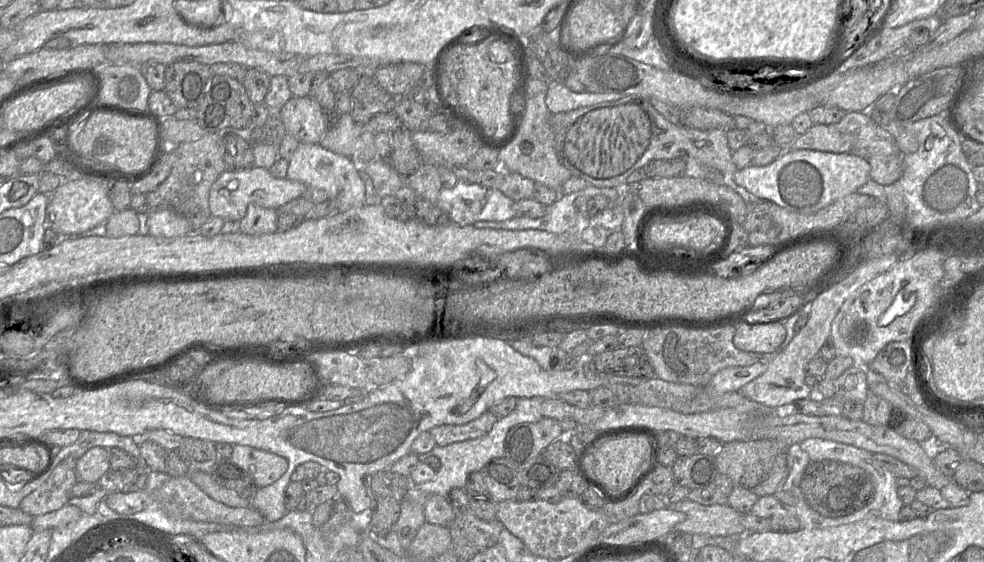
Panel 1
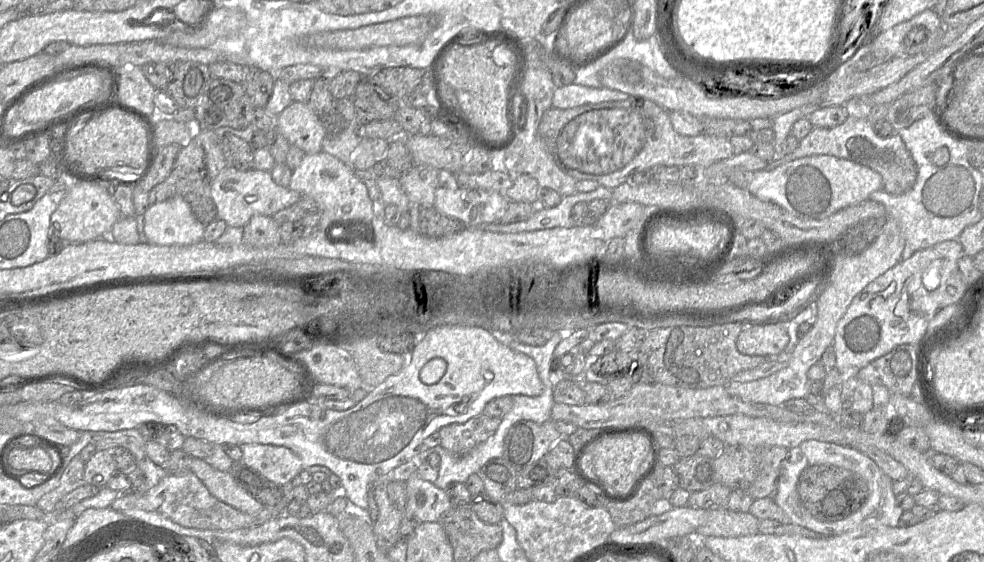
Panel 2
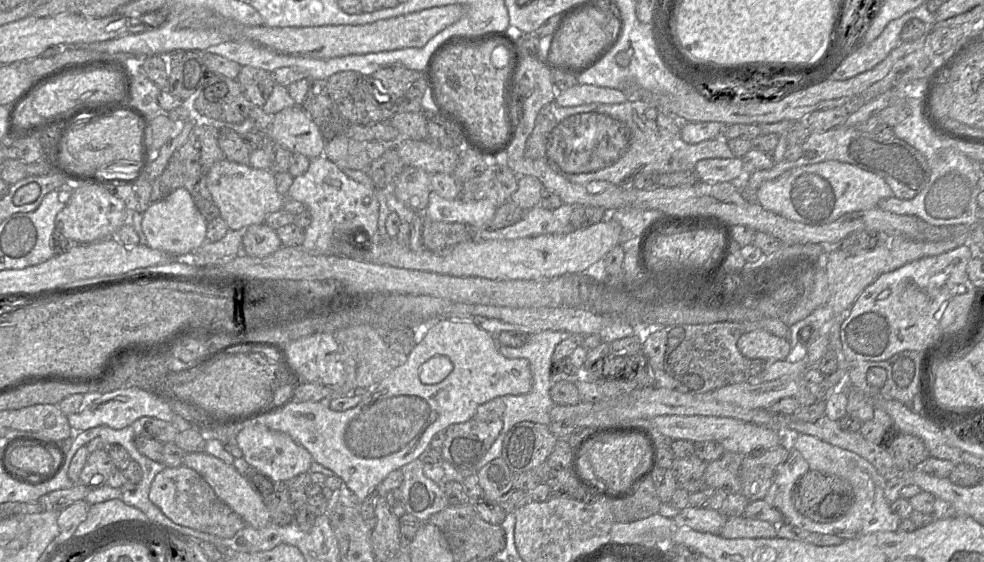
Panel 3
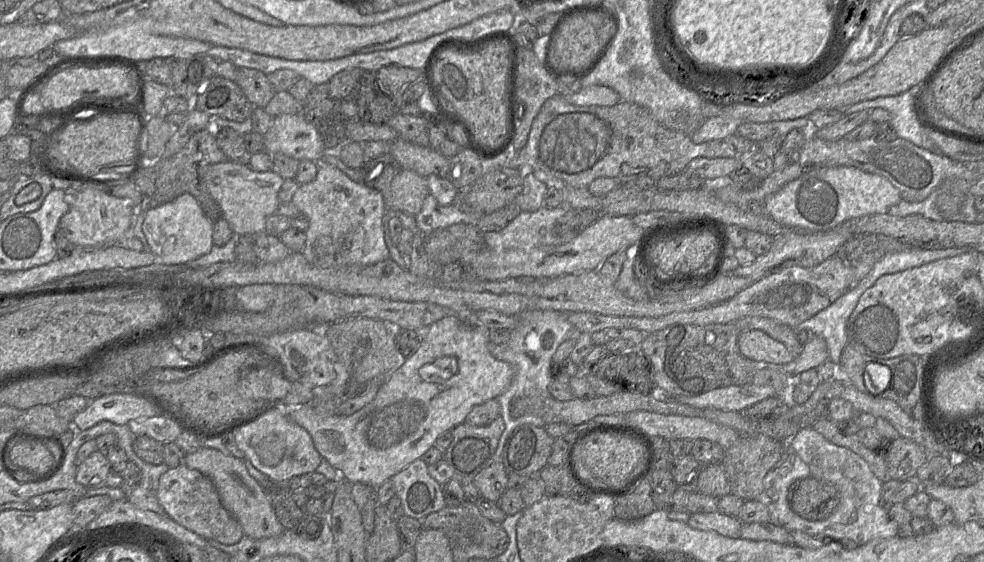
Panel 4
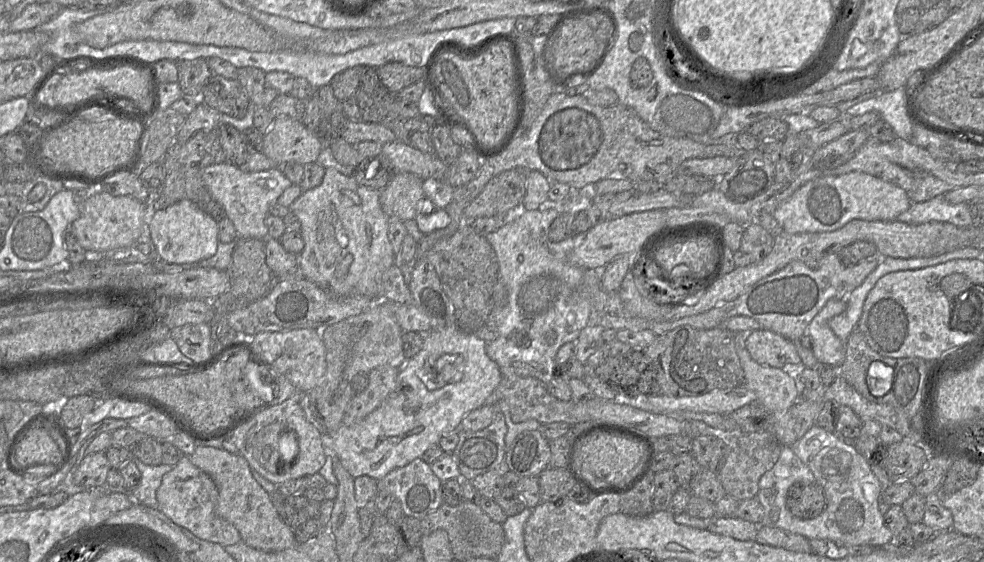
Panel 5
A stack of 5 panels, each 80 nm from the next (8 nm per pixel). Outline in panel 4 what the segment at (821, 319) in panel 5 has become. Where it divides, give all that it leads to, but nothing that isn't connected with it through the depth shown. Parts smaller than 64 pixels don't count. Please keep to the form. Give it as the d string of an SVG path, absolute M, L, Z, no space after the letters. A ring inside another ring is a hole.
M816 336L802 347L802 352L795 359L783 364L783 371L791 378L797 378L799 374L812 368L817 368L829 358L826 342Z

